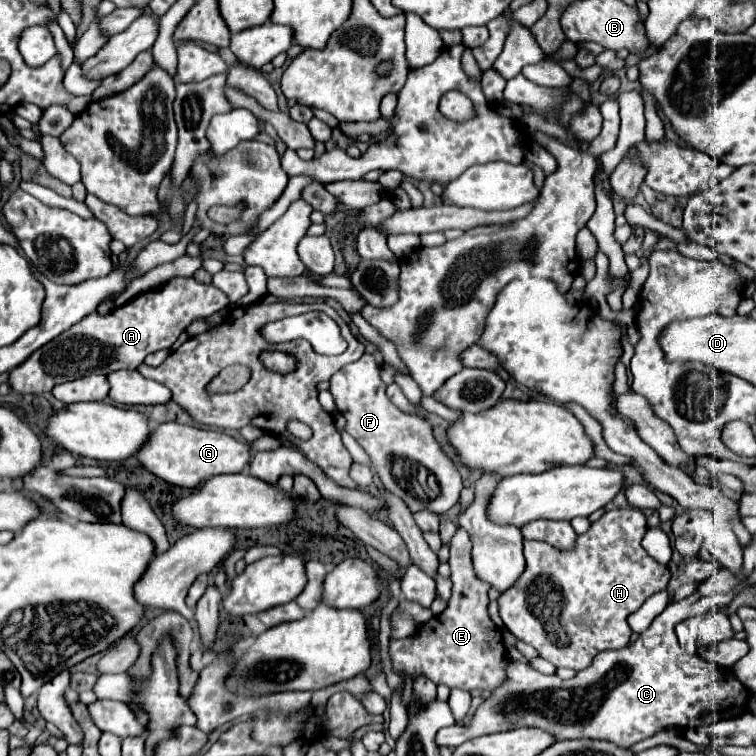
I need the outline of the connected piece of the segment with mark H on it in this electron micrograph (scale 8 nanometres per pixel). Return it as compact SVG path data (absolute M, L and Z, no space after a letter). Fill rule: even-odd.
M639 508L609 510L589 530L577 536L573 550L557 550L547 542L525 540L527 568L521 578L499 596L499 616L503 624L523 642L539 650L541 658L549 660L557 668L585 670L595 654L601 650L619 650L629 644L631 628L627 616L641 608L641 604L667 588L671 572L667 566L653 560L641 546L643 534L647 532L645 516Z

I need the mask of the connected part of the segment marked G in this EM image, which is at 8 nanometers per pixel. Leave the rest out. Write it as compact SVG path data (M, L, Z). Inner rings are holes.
M165 422L151 432L149 442L137 452L139 462L169 484L197 488L203 480L217 474L243 472L251 462L251 446L219 430L205 430L177 422Z

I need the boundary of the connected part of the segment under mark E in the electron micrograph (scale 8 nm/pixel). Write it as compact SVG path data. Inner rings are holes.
M459 526L451 538L451 580L453 592L447 608L437 616L437 622L425 622L413 636L389 642L389 658L395 674L407 674L411 680L425 676L437 686L459 688L465 692L487 690L493 692L501 686L507 666L507 650L503 636L487 614L487 592L489 584L481 582L473 574L471 564L471 540L469 534Z

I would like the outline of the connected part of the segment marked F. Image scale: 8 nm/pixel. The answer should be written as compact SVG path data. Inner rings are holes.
M363 354L361 360L347 364L331 376L329 392L335 398L337 410L347 420L345 432L367 452L383 486L399 496L411 512L431 510L435 514L445 514L459 500L463 488L461 474L453 460L435 442L431 424L419 416L401 412L391 404L385 388L387 386L379 376L379 364L371 354ZM403 460L407 462L403 464Z

